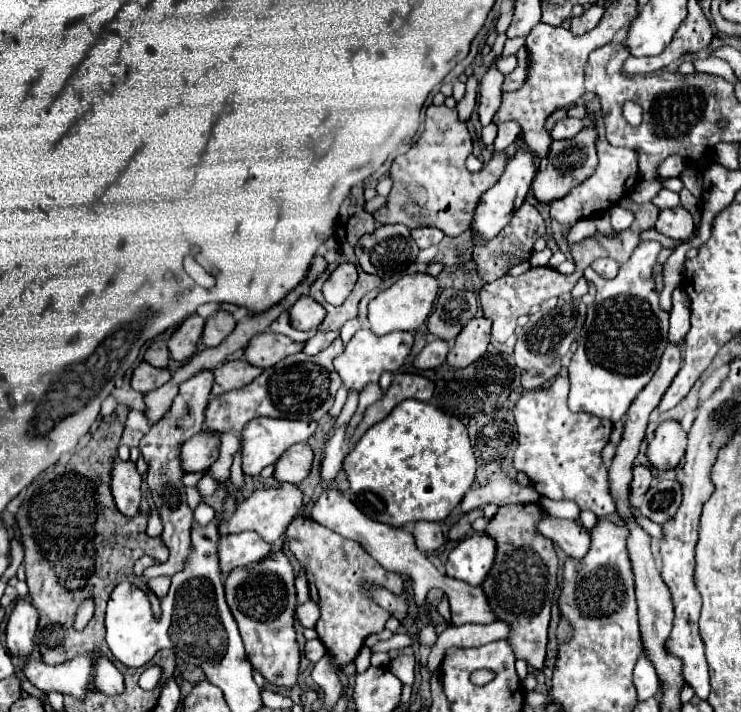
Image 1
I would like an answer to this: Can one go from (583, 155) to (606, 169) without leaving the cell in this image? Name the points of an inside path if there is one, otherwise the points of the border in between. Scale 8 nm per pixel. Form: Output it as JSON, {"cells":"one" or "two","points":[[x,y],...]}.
{"cells":"two","points":[[551,203],[566,197],[575,186],[586,181],[595,172],[598,164],[596,149],[598,139]]}

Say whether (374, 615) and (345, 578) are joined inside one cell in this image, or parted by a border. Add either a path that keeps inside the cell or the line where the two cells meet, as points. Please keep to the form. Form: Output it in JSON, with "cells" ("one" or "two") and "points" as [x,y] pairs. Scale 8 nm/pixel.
{"cells":"one","points":[[348,586]]}

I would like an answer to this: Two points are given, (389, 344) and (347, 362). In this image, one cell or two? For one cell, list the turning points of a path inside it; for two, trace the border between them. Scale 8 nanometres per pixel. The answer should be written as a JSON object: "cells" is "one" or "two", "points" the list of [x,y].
{"cells":"one","points":[[367,351]]}

